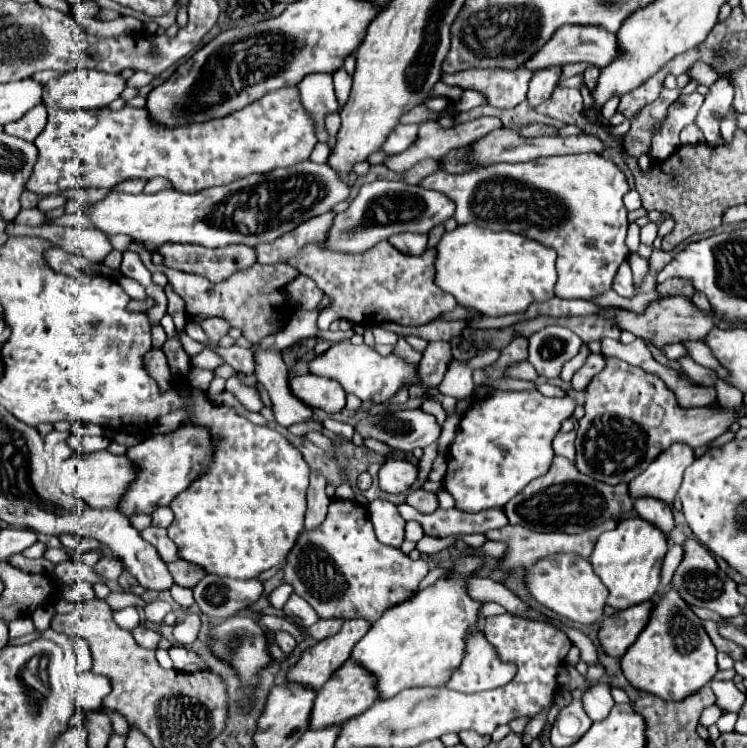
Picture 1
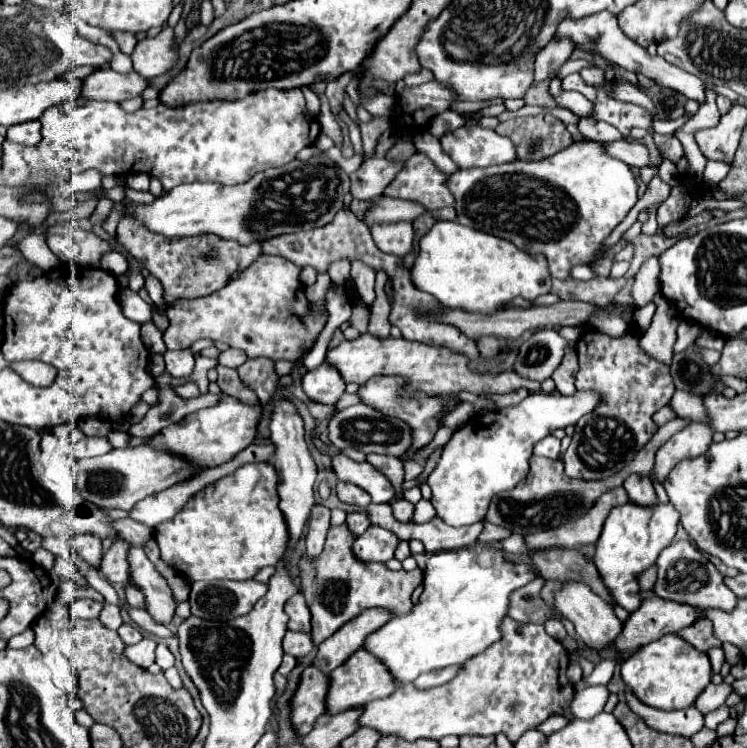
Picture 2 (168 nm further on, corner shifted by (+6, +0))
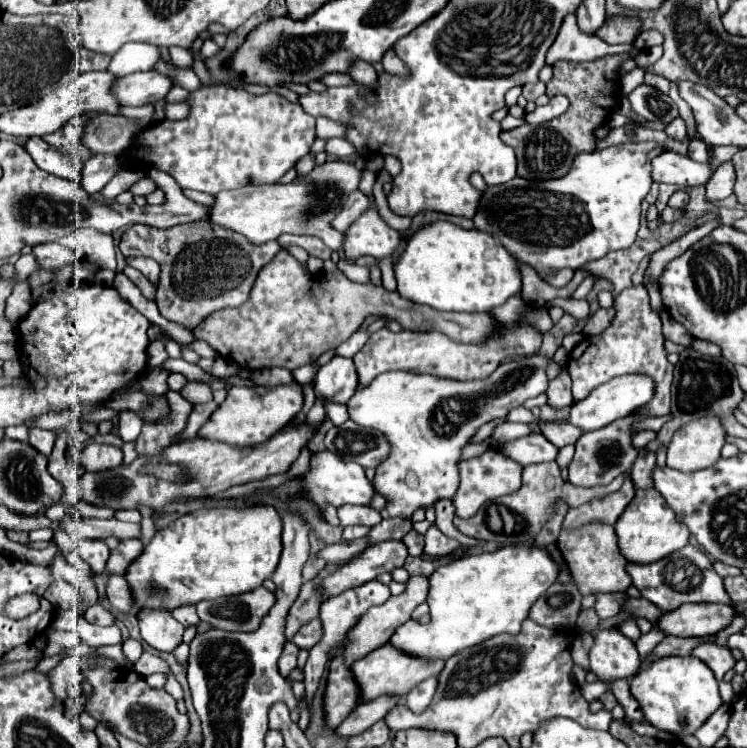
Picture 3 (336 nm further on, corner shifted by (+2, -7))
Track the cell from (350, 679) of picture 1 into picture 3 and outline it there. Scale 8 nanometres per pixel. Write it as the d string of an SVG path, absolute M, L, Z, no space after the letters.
M389 643L383 645L383 647L379 647L379 649L375 649L375 651L371 651L369 655L365 655L363 659L359 659L359 661L355 661L351 665L353 677L355 677L357 687L359 687L361 703L373 701L373 699L377 699L381 695L405 697L423 679L439 675L441 669L443 669L443 665L419 665L419 661L409 661L409 657L403 657L403 653L399 653L399 649L395 649Z

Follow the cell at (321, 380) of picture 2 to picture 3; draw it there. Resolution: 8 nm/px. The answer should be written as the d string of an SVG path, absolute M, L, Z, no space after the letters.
M333 357L327 365L323 365L313 383L313 391L317 399L335 399L337 403L347 403L357 389L357 373L355 365L347 357Z

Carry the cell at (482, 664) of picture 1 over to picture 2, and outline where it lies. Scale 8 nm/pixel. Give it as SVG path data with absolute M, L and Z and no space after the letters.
M449 666L449 668L443 668L443 670L435 670L435 672L427 672L427 674L421 674L419 678L415 678L415 686L419 690L427 690L427 688L433 688L433 686L441 686L445 682L449 682L455 672L459 672L457 666Z

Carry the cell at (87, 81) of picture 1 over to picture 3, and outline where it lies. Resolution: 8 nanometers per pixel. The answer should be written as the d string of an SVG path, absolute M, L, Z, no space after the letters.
M155 71L131 73L125 77L119 77L113 83L111 93L119 101L119 105L139 107L145 103L161 101L167 95L167 91L171 89L171 85L173 83L169 81L169 77L155 73Z

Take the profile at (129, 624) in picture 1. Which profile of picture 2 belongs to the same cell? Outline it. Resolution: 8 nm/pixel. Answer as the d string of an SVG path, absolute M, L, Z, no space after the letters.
M105 602L105 606L103 606L103 610L101 610L101 616L99 616L99 620L103 622L103 626L107 626L109 630L117 630L121 624L123 624L123 620L121 620L121 614L119 614L121 610L117 608L117 606L113 606L113 604L107 604Z

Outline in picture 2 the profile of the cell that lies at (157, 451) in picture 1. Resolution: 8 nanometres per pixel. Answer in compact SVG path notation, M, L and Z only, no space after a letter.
M221 394L221 400L215 406L203 408L195 414L189 414L181 422L167 426L159 434L155 434L149 444L155 448L159 446L159 450L183 454L183 458L187 458L189 462L195 462L195 466L215 468L215 466L221 466L223 462L229 462L235 454L245 450L255 440L257 424L261 422L261 416L263 416L261 412L263 408L259 404L249 406L229 394Z

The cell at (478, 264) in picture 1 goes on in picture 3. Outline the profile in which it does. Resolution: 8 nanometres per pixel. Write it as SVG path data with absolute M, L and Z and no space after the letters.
M435 221L419 229L407 243L401 259L395 265L397 291L401 297L415 303L431 305L439 311L469 311L469 313L491 313L495 307L503 305L509 297L521 293L521 271L515 257L489 233L467 231L447 221Z

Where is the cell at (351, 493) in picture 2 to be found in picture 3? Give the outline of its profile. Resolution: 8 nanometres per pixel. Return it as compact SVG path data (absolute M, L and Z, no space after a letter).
M341 505L339 509L341 525L377 525L381 521L381 513L369 505Z

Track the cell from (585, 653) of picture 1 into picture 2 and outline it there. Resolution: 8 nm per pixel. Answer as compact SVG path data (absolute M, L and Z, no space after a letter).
M551 618L551 620L547 620L547 622L545 622L545 630L547 630L551 636L555 636L559 642L567 636L565 626L563 626L563 622L561 622L559 618Z

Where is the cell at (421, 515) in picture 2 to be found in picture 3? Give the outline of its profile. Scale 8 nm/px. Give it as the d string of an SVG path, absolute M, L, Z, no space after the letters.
M367 537L353 539L353 541L337 541L337 543L329 545L329 547L325 547L319 553L319 557L327 559L327 561L331 561L331 559L343 559L343 561L347 561L347 559L351 559L353 555L357 555L357 553L361 553L365 549L367 549Z

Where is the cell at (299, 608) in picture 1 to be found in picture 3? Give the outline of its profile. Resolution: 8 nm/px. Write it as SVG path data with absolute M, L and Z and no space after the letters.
M313 619L313 621L309 621L307 625L303 625L303 627L293 635L291 641L293 641L299 649L311 649L311 647L319 641L321 633L323 633L321 621L319 621L319 619Z

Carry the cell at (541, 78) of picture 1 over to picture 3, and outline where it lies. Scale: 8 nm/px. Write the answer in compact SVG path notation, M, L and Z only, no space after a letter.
M575 15L567 17L563 21L563 29L559 31L559 37L555 39L555 45L547 51L547 65L553 67L557 61L593 61L605 55L615 55L615 53L625 53L633 45L609 45L597 35L591 37L575 25Z

